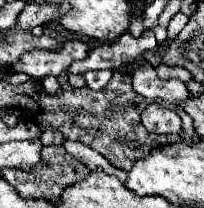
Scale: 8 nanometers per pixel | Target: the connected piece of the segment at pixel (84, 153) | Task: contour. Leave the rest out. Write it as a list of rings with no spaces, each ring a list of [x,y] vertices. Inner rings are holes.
[[[70,140],[64,142],[64,148],[66,148],[68,154],[78,156],[84,164],[88,164],[90,170],[94,170],[94,168],[102,168],[107,174],[118,177],[123,184],[126,182],[127,172],[120,170],[120,168],[114,168],[114,166],[112,166],[104,156],[100,156],[96,150],[88,148],[88,146],[84,146],[84,144],[78,144],[78,142],[70,142]]]

